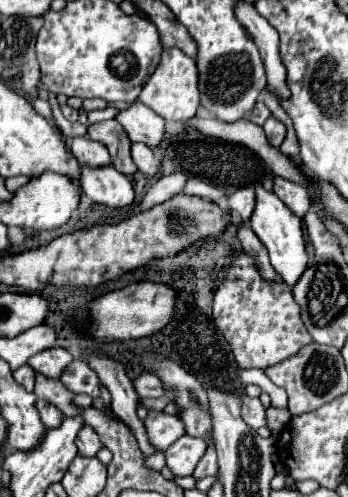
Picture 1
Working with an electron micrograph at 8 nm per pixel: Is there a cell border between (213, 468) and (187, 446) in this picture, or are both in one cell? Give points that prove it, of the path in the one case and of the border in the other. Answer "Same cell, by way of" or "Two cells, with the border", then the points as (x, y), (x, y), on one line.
Two cells, with the border (193, 476), (193, 473), (195, 472), (195, 469), (197, 468), (199, 461), (205, 456), (208, 446)

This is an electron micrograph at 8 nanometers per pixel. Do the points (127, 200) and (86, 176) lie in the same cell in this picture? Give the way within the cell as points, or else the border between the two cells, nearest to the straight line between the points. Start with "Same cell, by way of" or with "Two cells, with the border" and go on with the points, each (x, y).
Same cell, by way of (125, 197), (105, 198)

